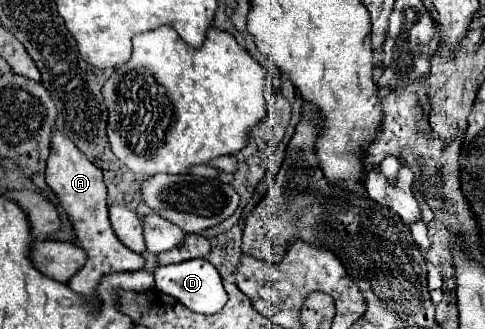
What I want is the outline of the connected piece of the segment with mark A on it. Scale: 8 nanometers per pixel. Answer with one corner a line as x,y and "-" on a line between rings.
53,130
51,134
51,154
47,160
47,184
53,188
53,192
59,196
63,208
67,210
69,218
73,220
73,228
77,234
77,240
81,248
87,252
89,260
87,264
69,280
69,288
75,292
83,294
86,300
89,300
94,307
97,307
97,301
94,301
95,286
101,280
103,274
111,272
129,272
129,270
143,270
145,268
145,258
141,254
135,254
113,232
113,226
109,222
109,208
105,202
107,190
103,184
103,174
101,170
91,164
83,152
59,130

